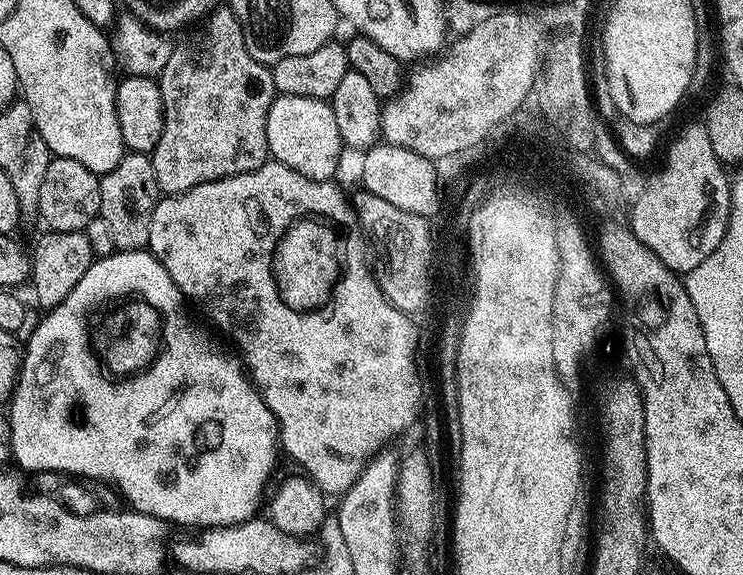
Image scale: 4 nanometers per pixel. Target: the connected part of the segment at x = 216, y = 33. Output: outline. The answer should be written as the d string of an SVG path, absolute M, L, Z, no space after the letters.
M231 7L217 8L203 21L202 27L204 29L197 36L173 47L170 58L166 61L166 70L162 70L158 77L164 107L164 125L162 138L158 138L158 146L150 155L156 181L164 194L185 192L211 180L253 172L270 160L266 122L270 106L278 95L271 67L259 64L250 50L246 50L242 26Z

